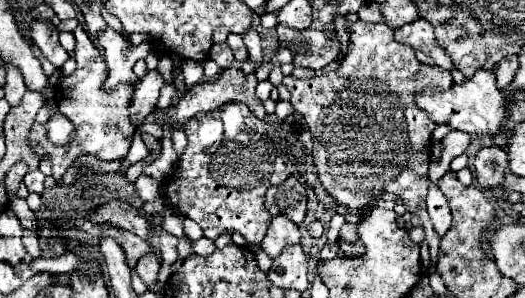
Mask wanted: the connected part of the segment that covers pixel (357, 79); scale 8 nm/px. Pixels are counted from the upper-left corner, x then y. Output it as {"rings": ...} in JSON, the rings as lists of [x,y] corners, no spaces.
{"rings":[[[356,21],[348,23],[350,29],[350,49],[346,57],[342,59],[340,67],[332,73],[324,73],[312,79],[296,79],[292,75],[284,77],[284,85],[292,93],[292,107],[296,113],[300,113],[308,129],[312,133],[314,143],[314,163],[318,169],[318,177],[324,185],[324,189],[342,205],[350,209],[362,209],[370,201],[380,199],[382,193],[394,193],[404,201],[406,211],[420,217],[424,231],[426,231],[426,243],[430,247],[430,267],[428,273],[436,269],[438,261],[438,245],[440,237],[432,227],[432,221],[426,211],[426,193],[428,193],[428,165],[430,165],[430,145],[432,145],[432,131],[438,127],[424,109],[416,107],[416,95],[426,89],[448,89],[454,85],[450,71],[446,69],[434,69],[430,65],[424,65],[416,59],[414,49],[408,45],[400,45],[394,39],[394,29],[386,23],[366,23]]]}

